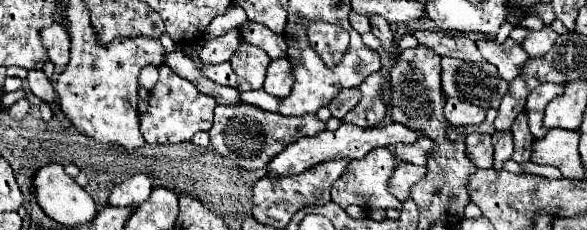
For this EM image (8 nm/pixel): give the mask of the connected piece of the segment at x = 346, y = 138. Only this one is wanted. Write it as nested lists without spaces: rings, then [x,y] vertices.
[[[343,122],[335,132],[331,130],[323,130],[321,134],[313,136],[313,138],[299,138],[297,142],[289,144],[287,150],[283,150],[279,154],[279,158],[273,158],[273,162],[269,162],[269,174],[299,174],[305,172],[307,168],[327,162],[327,160],[335,160],[335,158],[363,158],[367,152],[371,152],[373,148],[389,148],[393,144],[409,144],[415,142],[417,138],[423,138],[421,132],[413,132],[401,124],[387,124],[387,126],[375,126],[375,128],[359,128],[355,124],[347,124]]]

